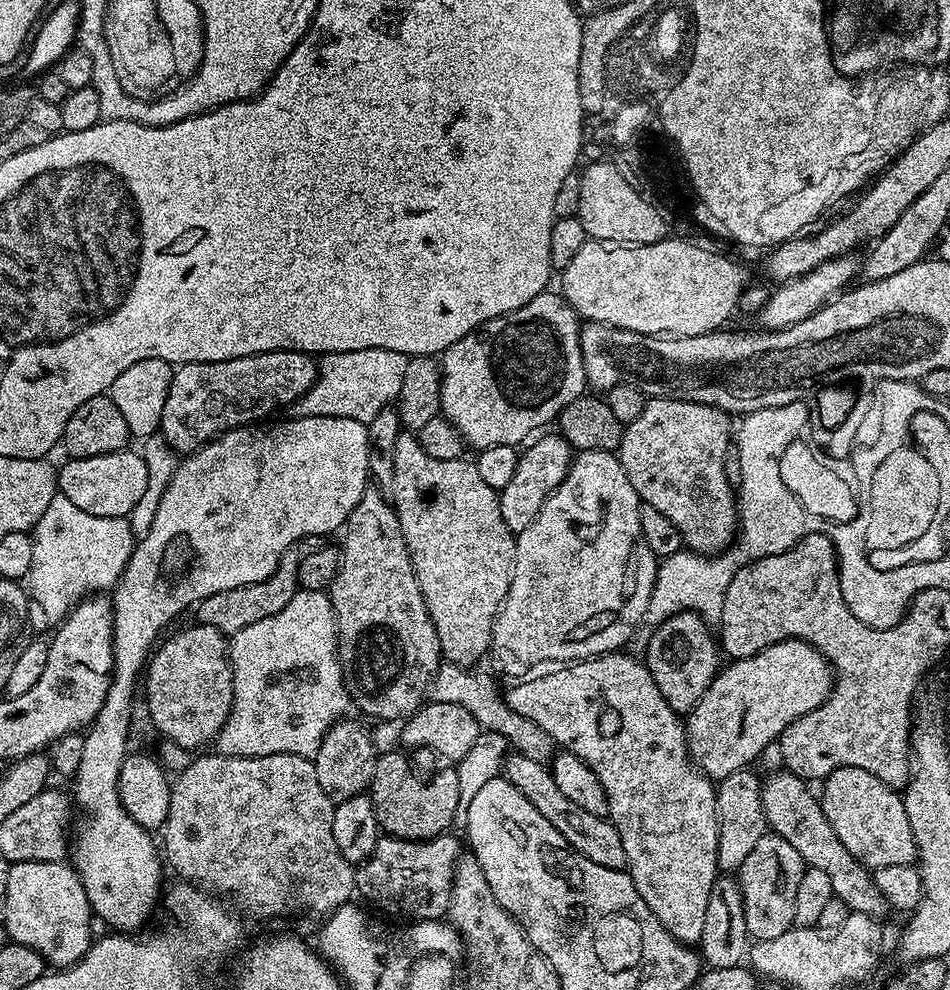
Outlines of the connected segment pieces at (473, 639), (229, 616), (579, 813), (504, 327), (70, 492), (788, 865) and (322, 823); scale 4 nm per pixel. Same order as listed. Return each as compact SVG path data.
M404 430L401 431L398 442L394 442L394 490L390 500L395 507L398 522L401 523L402 534L405 536L405 544L408 547L409 556L413 562L413 569L416 571L418 586L421 587L426 610L429 611L434 629L437 630L443 659L449 664L475 665L472 663L475 660L482 659L487 652L489 654L492 648L492 629L495 626L501 605L508 593L508 587L512 581L512 563L516 557L516 536L506 526L506 518L502 518L499 491L486 486L486 481L482 478L482 474L478 474L475 463L471 459L439 460L438 458L430 458L430 454L426 454L426 450L422 450L419 439L413 433Z
M299 547L288 548L270 578L262 578L262 582L254 582L250 586L234 586L234 590L210 594L210 598L195 605L195 623L214 626L214 630L231 634L242 630L242 626L248 626L250 622L270 618L270 614L278 614L278 610L282 610L282 606L286 606L286 602L290 602L290 598L294 598L298 591L298 562L301 555Z
M512 754L502 772L510 783L522 790L522 794L526 794L526 798L530 798L530 802L534 802L534 810L538 810L538 814L542 814L542 818L546 818L546 822L566 838L568 847L590 858L590 862L598 862L598 866L606 866L610 870L627 869L626 850L622 850L622 838L612 821L570 802L570 798L558 790L551 771L545 765L534 762L534 758Z
M545 290L530 298L526 306L487 320L473 332L458 338L458 342L442 353L438 360L440 411L455 426L469 449L479 450L499 444L523 445L535 428L551 420L553 423L567 404L585 395L580 325L576 311L563 295L556 290Z
M125 450L94 458L72 458L59 465L59 495L95 516L131 517L134 505L146 490L146 462L139 451Z
M775 834L758 838L754 850L750 850L746 862L742 862L738 870L746 930L753 941L778 938L795 925L797 891L805 869L802 854L798 854L798 850L794 850L786 838Z
M289 752L282 754L266 754L265 756L200 756L189 759L184 767L172 780L170 794L170 814L162 829L162 856L177 872L181 881L199 886L213 894L219 894L229 901L237 900L248 912L256 916L320 916L327 918L353 899L356 892L356 868L338 850L338 842L334 842L334 801L318 786L316 765L309 757L295 756Z

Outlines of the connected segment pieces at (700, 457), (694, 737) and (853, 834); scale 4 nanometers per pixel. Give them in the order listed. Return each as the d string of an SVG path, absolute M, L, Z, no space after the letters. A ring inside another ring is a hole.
M657 396L649 399L644 405L642 414L634 418L624 429L624 437L618 449L620 465L622 470L626 470L626 478L630 478L630 486L639 494L643 503L654 506L654 510L659 510L663 516L670 518L684 539L684 548L696 554L719 554L735 541L738 535L738 496L734 491L733 484L728 480L724 459L730 447L730 428L728 432L729 413L723 412L720 408L715 408L713 404L699 404L698 402L686 402L685 400L672 400L668 396Z
M783 640L774 646L770 646L766 650L762 650L753 656L747 656L741 660L733 659L729 666L721 667L717 676L712 679L710 686L706 690L706 694L702 694L702 698L698 702L698 706L694 706L692 712L686 716L686 731L688 734L688 754L692 757L693 764L713 782L719 782L726 779L730 774L734 774L738 770L748 768L751 760L756 760L768 747L775 745L780 739L780 735L786 730L788 724L793 724L798 718L802 718L802 714L810 714L810 710L814 710L818 706L822 706L822 702L832 692L834 683L834 673L828 659L814 646L810 646L801 640Z
M846 766L829 774L823 781L824 813L838 834L838 842L854 854L869 870L886 866L912 864L916 860L914 830L910 830L910 818L906 818L903 795L874 774L861 768Z

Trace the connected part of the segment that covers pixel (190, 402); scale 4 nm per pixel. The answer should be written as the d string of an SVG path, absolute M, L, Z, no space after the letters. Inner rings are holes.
M259 352L222 362L181 364L172 373L159 435L177 454L196 452L224 432L263 421L275 408L295 405L312 388L318 364L306 352Z

